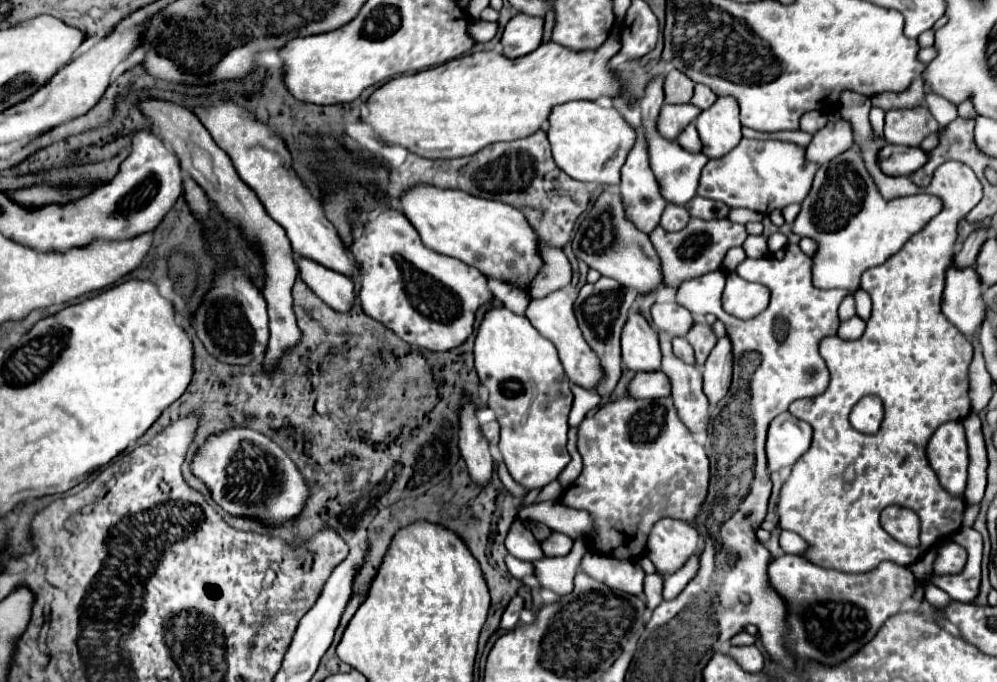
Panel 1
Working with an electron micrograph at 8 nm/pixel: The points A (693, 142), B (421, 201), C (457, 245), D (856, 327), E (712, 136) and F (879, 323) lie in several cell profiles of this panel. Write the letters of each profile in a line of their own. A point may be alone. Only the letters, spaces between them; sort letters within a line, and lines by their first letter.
A
B C
D
E
F

